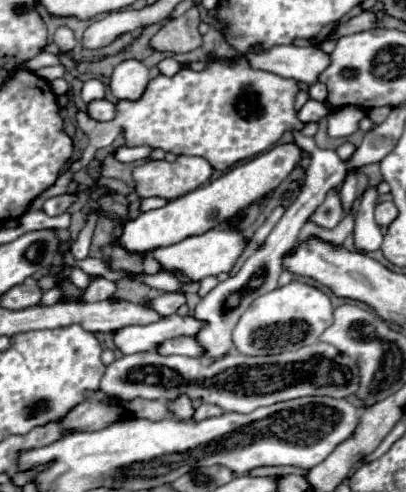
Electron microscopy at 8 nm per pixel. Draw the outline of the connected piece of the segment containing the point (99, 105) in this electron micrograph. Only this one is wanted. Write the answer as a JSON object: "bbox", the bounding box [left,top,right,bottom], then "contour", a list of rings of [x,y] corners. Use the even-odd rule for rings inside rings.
{"bbox":[88,99,116,121],"contour":[[[106,99],[92,101],[92,103],[88,103],[88,115],[96,121],[112,121],[116,115],[116,105]]]}

